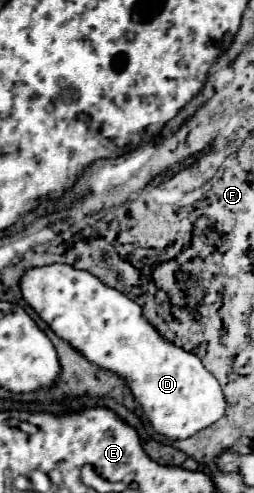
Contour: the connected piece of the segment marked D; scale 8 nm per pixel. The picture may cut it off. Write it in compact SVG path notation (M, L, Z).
M47 264L47 266L29 268L23 272L19 280L19 288L25 302L41 316L41 320L49 324L49 328L57 336L67 340L75 350L83 352L85 358L89 358L93 364L107 368L129 382L135 398L143 406L145 416L149 418L153 428L163 436L171 440L189 438L223 416L227 404L215 376L205 370L205 366L195 354L185 352L183 348L177 348L171 342L163 340L159 332L143 318L141 308L125 294L105 286L89 272L77 270L71 264Z

